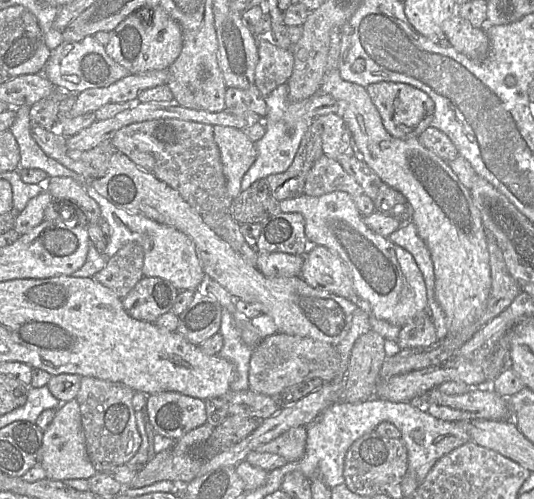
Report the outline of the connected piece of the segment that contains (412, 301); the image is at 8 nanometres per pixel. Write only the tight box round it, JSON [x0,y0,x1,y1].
[278,191,428,327]

